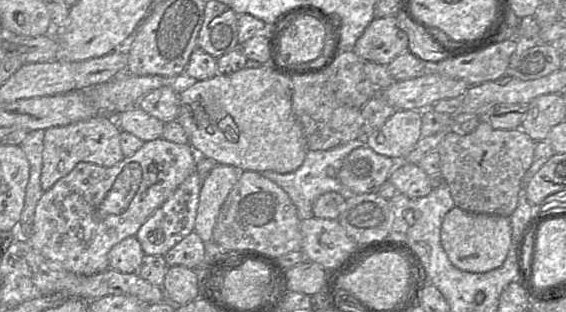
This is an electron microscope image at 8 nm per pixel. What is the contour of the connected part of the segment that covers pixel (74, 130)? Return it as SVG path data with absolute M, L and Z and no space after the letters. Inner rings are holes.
M99 114L87 120L45 130L40 180L43 191L51 189L58 180L68 175L79 163L86 162L111 167L125 158L120 144L121 130L114 120L116 116Z

